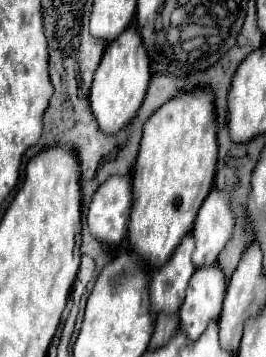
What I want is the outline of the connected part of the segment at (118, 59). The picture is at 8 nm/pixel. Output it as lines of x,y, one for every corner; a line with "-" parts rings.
129,27
115,41
107,45
91,85
91,95
89,95
91,111
103,133
121,131
137,115
145,99
149,79
151,79
151,67
149,67
149,57
141,43
141,35
135,27

